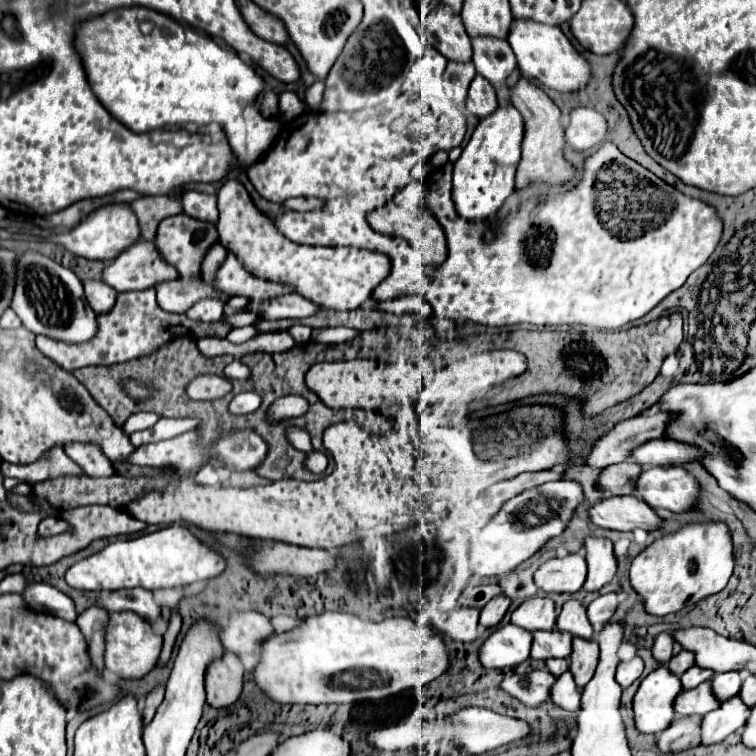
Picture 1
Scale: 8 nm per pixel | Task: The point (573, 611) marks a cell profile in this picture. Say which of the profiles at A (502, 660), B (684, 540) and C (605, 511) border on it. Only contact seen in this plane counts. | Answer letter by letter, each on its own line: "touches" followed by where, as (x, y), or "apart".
A: apart
B: apart
C: apart

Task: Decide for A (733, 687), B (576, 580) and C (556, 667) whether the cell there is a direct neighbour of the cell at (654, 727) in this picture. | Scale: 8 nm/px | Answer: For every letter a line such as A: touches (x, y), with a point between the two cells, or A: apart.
A: apart
B: apart
C: apart

